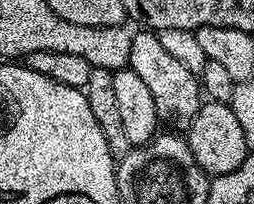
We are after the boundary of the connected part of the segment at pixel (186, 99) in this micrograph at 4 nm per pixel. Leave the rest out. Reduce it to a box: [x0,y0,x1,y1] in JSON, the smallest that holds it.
[129,28,204,132]

